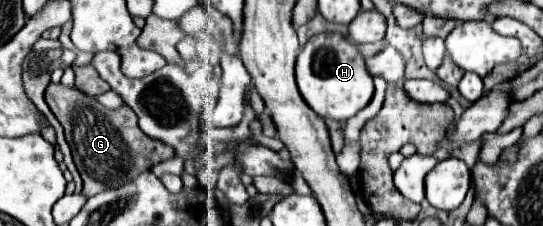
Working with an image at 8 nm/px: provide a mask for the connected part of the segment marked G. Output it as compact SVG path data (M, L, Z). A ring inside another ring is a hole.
M49 84L45 90L45 100L51 108L51 112L55 114L55 118L61 122L61 126L65 128L65 138L67 144L71 146L71 154L73 154L73 162L83 178L83 194L87 198L95 196L97 192L107 190L109 186L121 186L123 182L129 182L131 178L135 178L135 174L141 174L143 170L149 170L151 166L173 158L175 150L171 146L167 146L161 140L149 138L137 124L137 114L129 108L129 106L121 106L117 110L107 110L105 106L101 106L93 96L83 94L81 90L75 90L75 86L63 86L63 84Z

